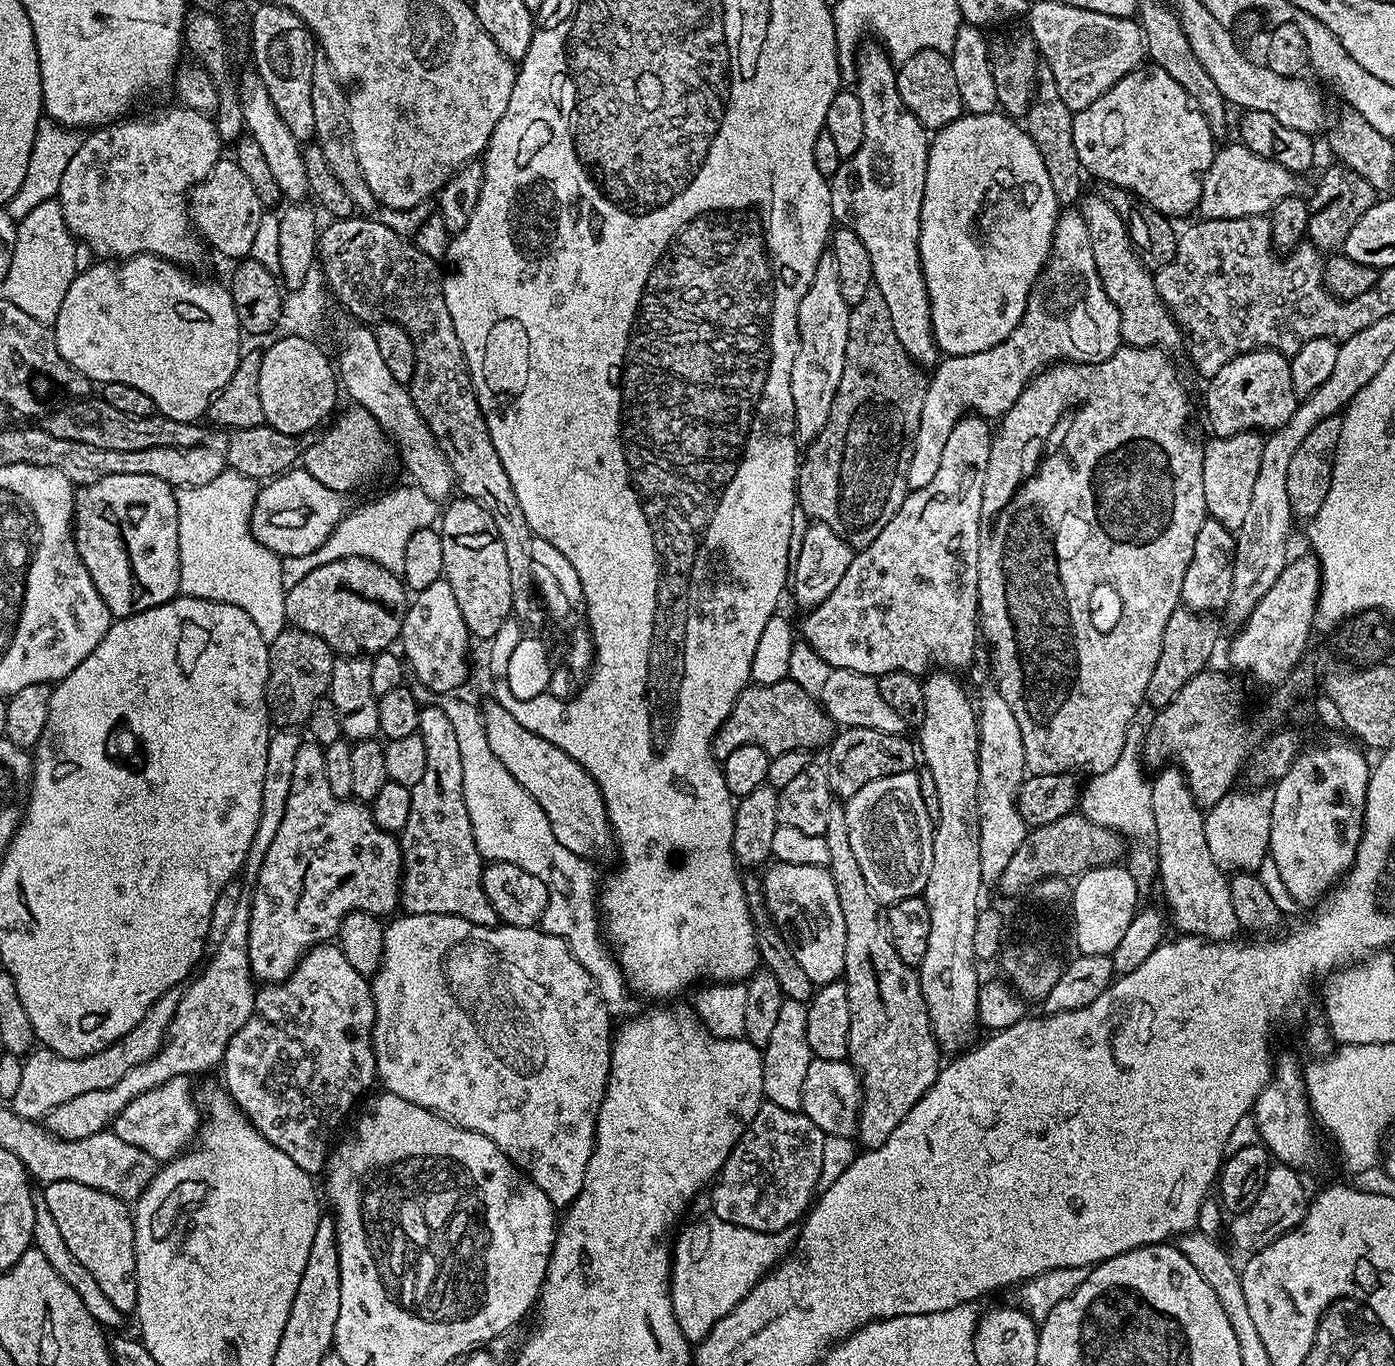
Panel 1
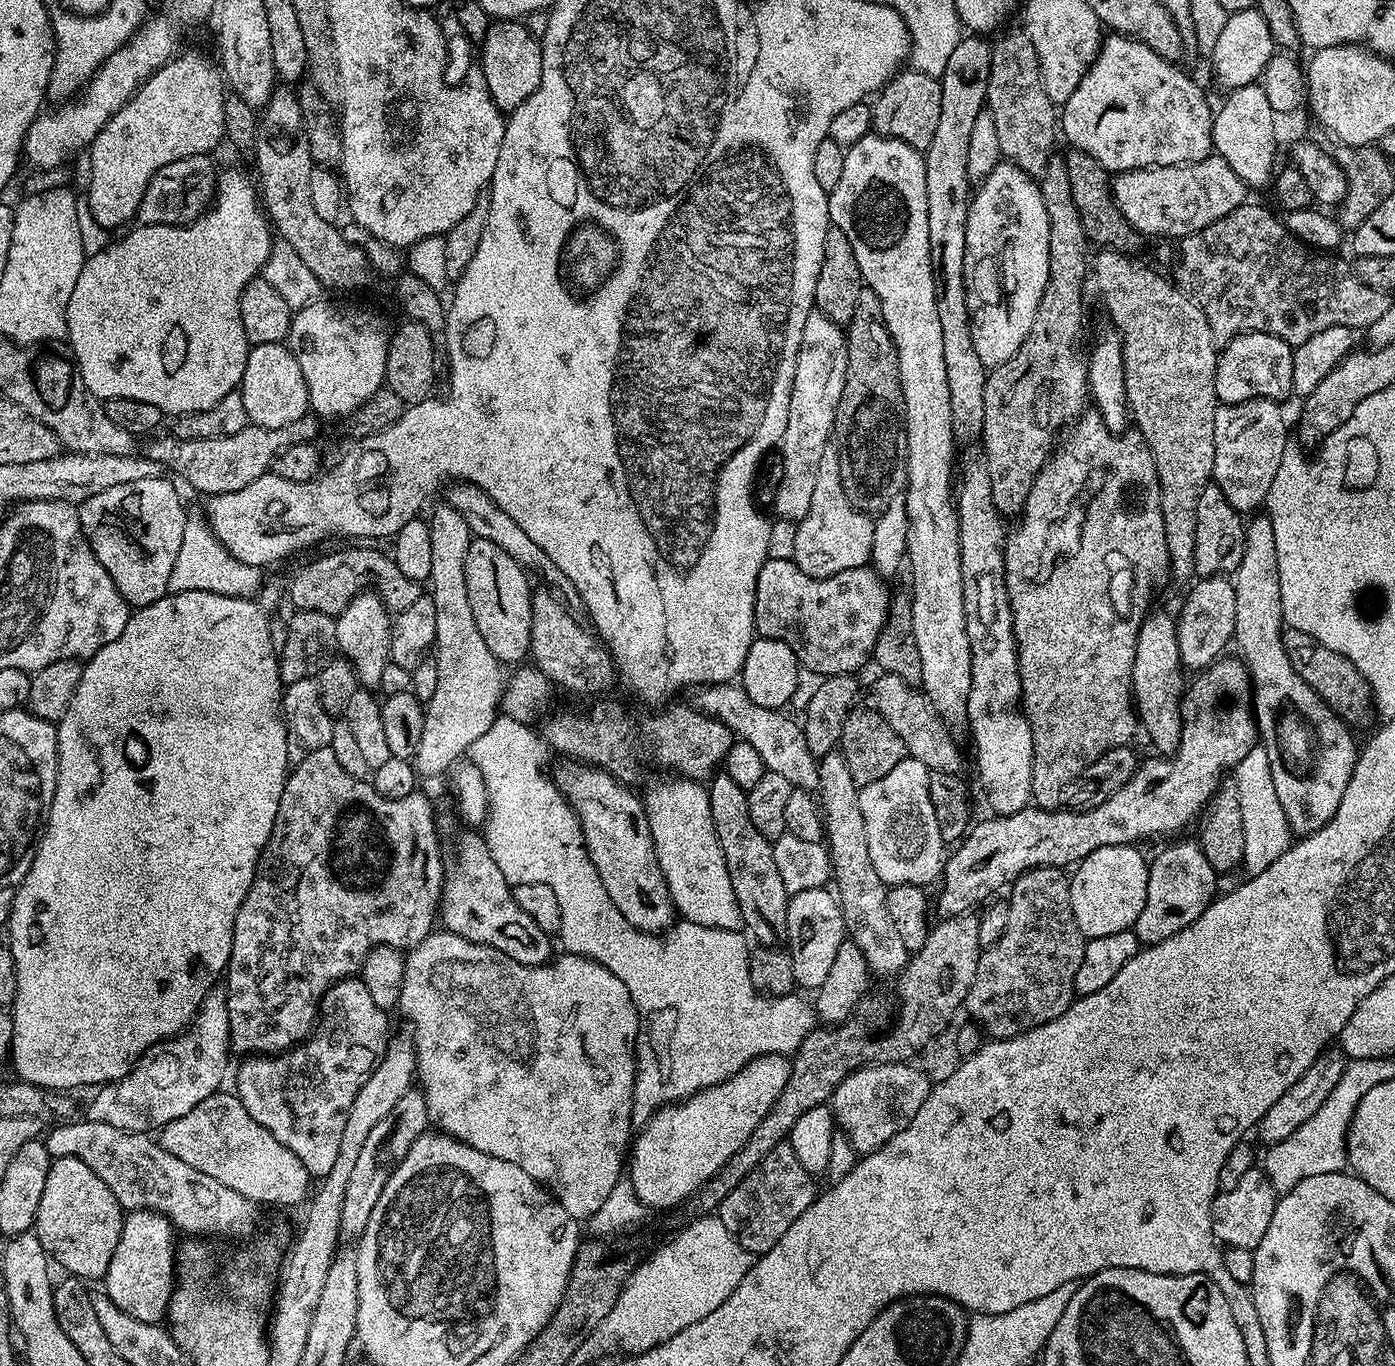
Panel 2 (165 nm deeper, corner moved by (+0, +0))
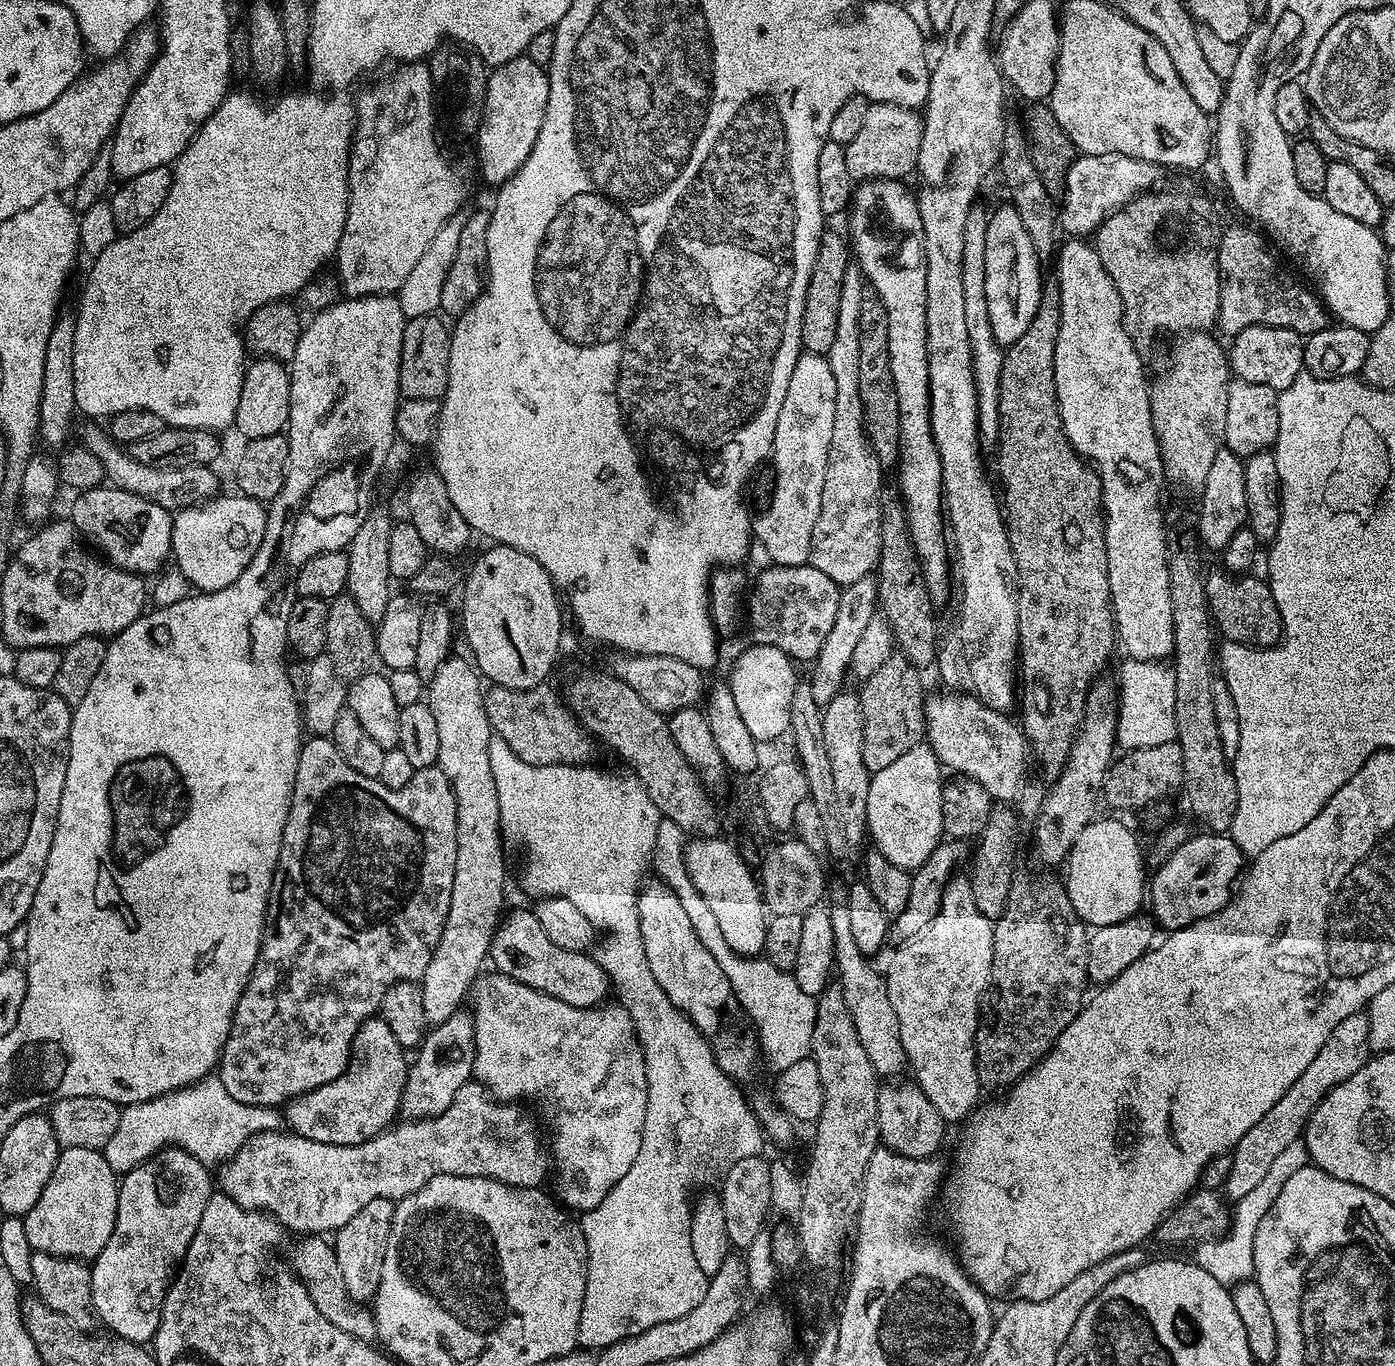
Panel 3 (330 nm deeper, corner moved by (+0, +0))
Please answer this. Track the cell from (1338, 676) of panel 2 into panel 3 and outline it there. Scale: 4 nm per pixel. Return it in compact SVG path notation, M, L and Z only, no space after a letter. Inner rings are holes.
M1227 571L1212 572L1202 580L1204 594L1208 599L1208 613L1217 633L1224 635L1225 641L1233 644L1247 644L1258 648L1273 648L1279 644L1284 627L1280 621L1280 611L1272 597L1267 583L1256 574L1236 575Z

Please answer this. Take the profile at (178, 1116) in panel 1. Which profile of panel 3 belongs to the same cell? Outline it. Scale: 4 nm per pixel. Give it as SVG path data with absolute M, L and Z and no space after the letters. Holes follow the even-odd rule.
M469 1082L458 1090L454 1102L442 1114L427 1120L413 1120L411 1122L403 1122L404 1124L397 1123L395 1126L389 1127L387 1130L378 1133L374 1138L370 1138L361 1144L314 1142L313 1140L297 1136L288 1130L259 1132L250 1137L230 1160L225 1160L223 1164L219 1165L218 1188L219 1191L225 1192L230 1198L234 1198L234 1202L238 1202L238 1206L254 1208L258 1212L269 1213L287 1231L289 1228L290 1231L296 1232L295 1234L335 1234L339 1232L342 1226L346 1226L346 1222L350 1222L350 1218L354 1218L354 1214L358 1214L358 1210L362 1210L362 1206L368 1205L369 1202L374 1202L374 1198L386 1198L393 1202L401 1200L404 1196L409 1196L418 1190L422 1190L422 1186L426 1186L426 1182L430 1182L430 1178L441 1176L442 1174L450 1174L451 1176L493 1176L493 1178L500 1180L503 1184L512 1184L516 1188L540 1188L543 1185L543 1180L547 1176L549 1179L550 1176L550 1152L546 1147L545 1141L544 1144L540 1141L540 1136L536 1133L535 1122L520 1108L523 1107L519 1103L505 1102L493 1098L483 1084Z

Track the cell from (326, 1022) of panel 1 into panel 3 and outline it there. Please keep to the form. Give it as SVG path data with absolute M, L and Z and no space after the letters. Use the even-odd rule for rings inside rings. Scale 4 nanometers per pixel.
M370 1019L360 1027L352 1040L348 1069L334 1078L334 1082L326 1082L326 1086L318 1086L288 1101L282 1112L283 1119L295 1135L314 1142L366 1142L385 1131L401 1115L400 1099L404 1094L409 1063L405 1048L398 1038L394 1038L384 1019Z

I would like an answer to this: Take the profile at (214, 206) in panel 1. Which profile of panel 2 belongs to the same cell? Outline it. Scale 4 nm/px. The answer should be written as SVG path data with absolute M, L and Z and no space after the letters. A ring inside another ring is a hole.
M191 156L178 158L178 162L170 162L170 166L162 166L150 178L150 186L146 186L146 194L142 194L142 202L136 211L136 220L140 224L190 224L204 215L214 203L218 168L212 165L213 157Z

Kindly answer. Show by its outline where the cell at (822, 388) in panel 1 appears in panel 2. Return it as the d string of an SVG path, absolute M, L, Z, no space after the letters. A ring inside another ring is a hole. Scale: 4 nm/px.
M813 310L802 326L802 342L796 359L790 406L780 452L780 485L776 488L776 512L784 520L799 522L810 510L810 497L818 478L822 454L834 436L836 411L846 382L848 338L845 329L819 310Z

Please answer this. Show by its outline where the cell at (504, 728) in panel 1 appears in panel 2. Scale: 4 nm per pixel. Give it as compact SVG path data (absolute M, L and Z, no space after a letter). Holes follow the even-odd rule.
M564 762L564 765L554 772L554 779L556 789L568 799L568 805L580 819L580 831L584 833L584 849L588 852L594 870L598 870L598 878L602 878L602 886L606 886L606 894L610 894L610 902L622 914L622 918L626 918L630 926L653 934L663 933L673 927L678 913L672 905L666 878L660 875L641 797L635 796L630 789L623 788L613 773L606 772L603 768L594 768L590 764Z

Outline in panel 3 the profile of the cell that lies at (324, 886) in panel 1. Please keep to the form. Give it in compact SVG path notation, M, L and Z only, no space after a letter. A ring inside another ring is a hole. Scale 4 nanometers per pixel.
M312 736L301 743L300 753L298 754L298 770L294 774L292 801L290 802L290 810L288 811L286 826L284 827L282 842L280 843L278 866L274 870L272 889L268 895L268 915L264 917L264 937L262 938L262 946L260 947L260 953L258 954L258 962L254 962L254 970L250 974L248 985L242 994L242 998L238 998L238 1006L232 1015L230 1034L224 1043L224 1051L220 1054L218 1075L222 1082L222 1086L226 1086L226 1091L230 1093L230 1098L234 1098L237 1102L246 1102L246 1106L262 1106L263 1108L279 1109L281 1106L287 1105L288 1101L298 1098L302 1094L306 1094L318 1086L326 1086L326 1082L334 1082L334 1078L338 1078L346 1071L346 1069L348 1069L348 1060L352 1056L352 1040L358 1034L360 1027L379 1013L380 1003L386 994L386 990L390 990L392 984L397 984L403 980L414 980L417 982L423 980L426 966L430 966L430 958L434 954L434 950L442 938L442 930L446 926L446 914L450 910L450 890L454 890L455 857L456 799L454 798L454 792L450 786L450 782L446 778L446 774L442 774L442 770L438 766L433 766L431 768L417 768L415 774L410 778L410 782L406 782L406 786L402 786L402 790L390 790L383 784L383 782L381 782L381 780L379 780L379 778L367 776L366 774L358 774L358 770L350 770L350 766L346 766L346 762L342 762L342 754L338 754L334 742L329 737Z

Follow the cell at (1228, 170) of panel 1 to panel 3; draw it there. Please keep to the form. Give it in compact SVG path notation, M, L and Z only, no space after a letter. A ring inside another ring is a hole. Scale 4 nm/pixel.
M1122 154L1077 155L1064 179L1064 194L1058 208L1058 224L1072 238L1088 238L1100 223L1136 196L1151 192L1160 180L1161 165L1149 160L1130 158Z

